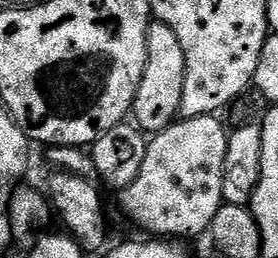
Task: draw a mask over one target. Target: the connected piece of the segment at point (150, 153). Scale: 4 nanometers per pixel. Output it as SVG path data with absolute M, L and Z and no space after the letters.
M206 114L205 116L197 116L196 118L179 118L172 122L169 128L165 128L160 134L154 135L148 141L147 151L145 152L145 160L141 163L141 172L137 172L137 180L133 180L133 184L129 184L127 189L122 191L121 198L123 198L123 210L140 226L143 230L148 230L148 235L158 236L163 240L183 240L179 238L199 238L208 233L213 224L213 216L217 216L217 212L225 204L222 198L222 178L223 169L225 168L225 154L227 139L229 135L228 128L219 123L220 119L213 114Z

